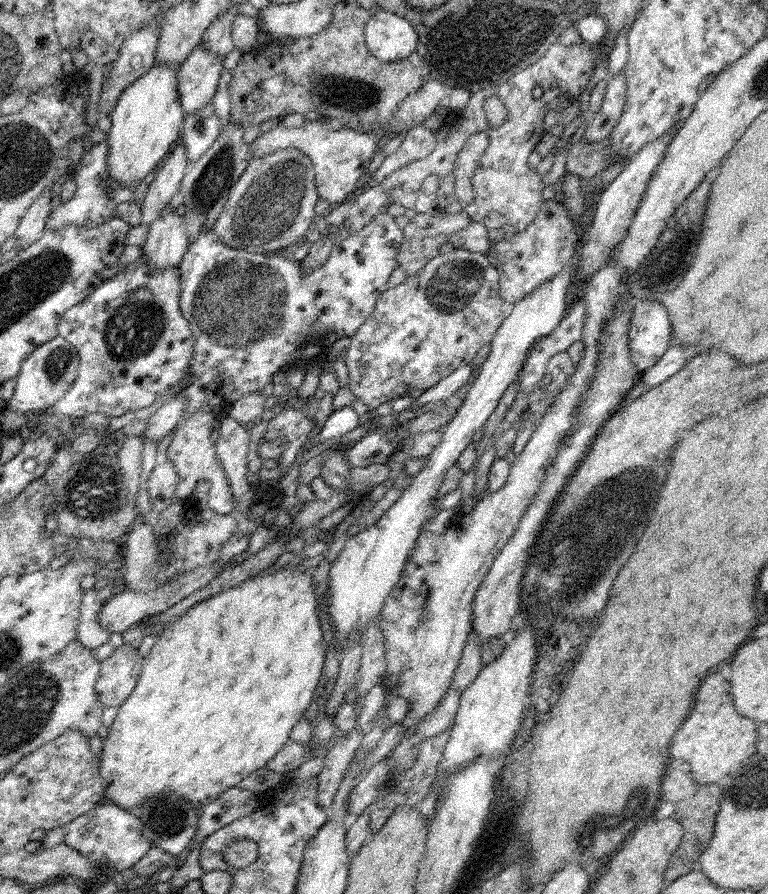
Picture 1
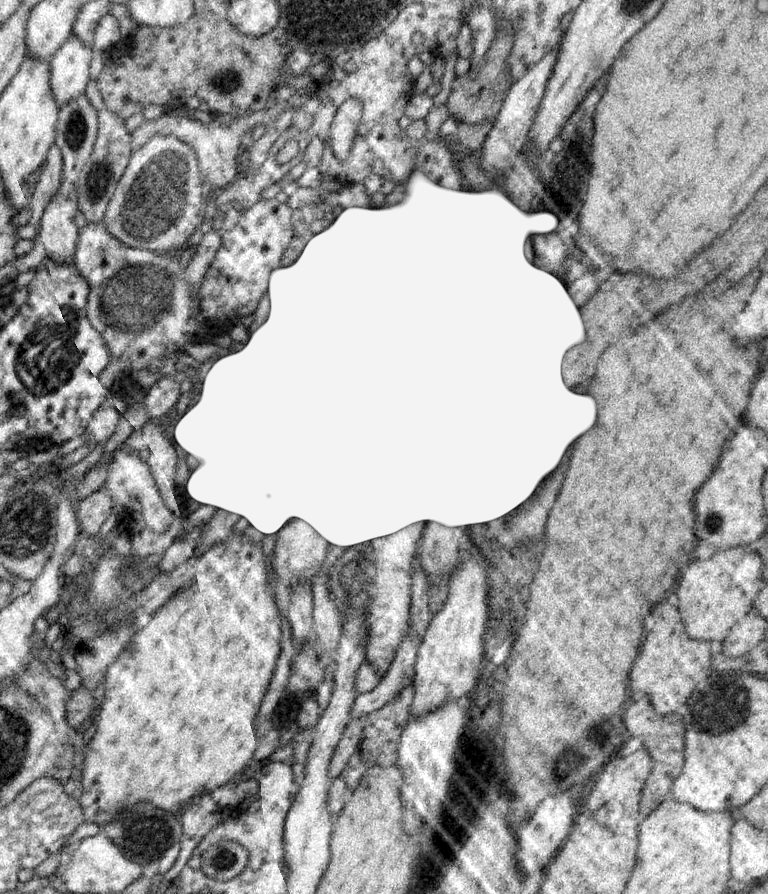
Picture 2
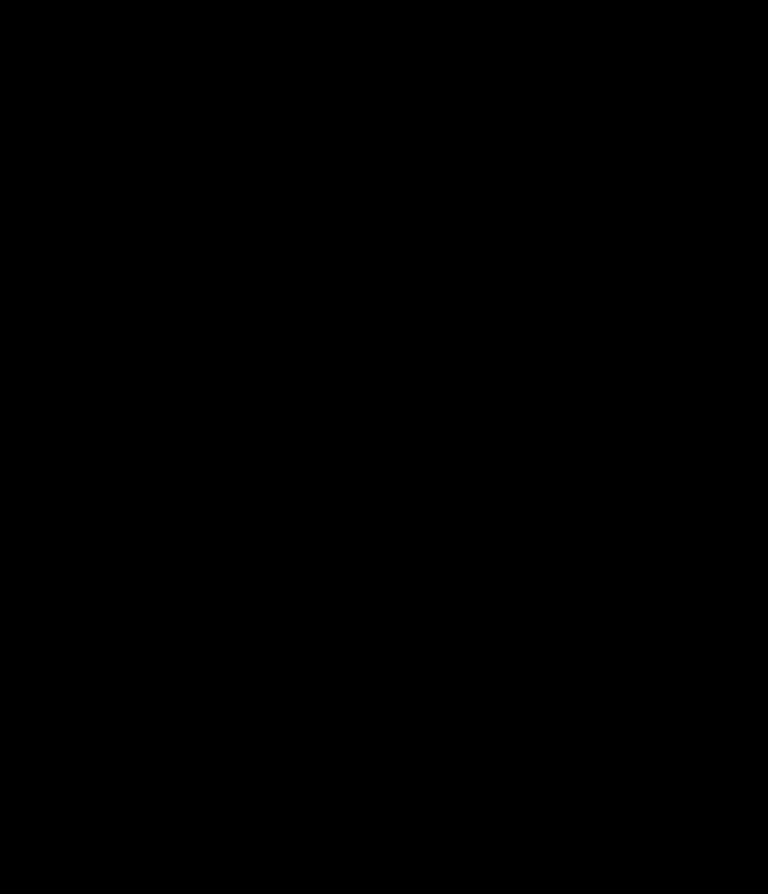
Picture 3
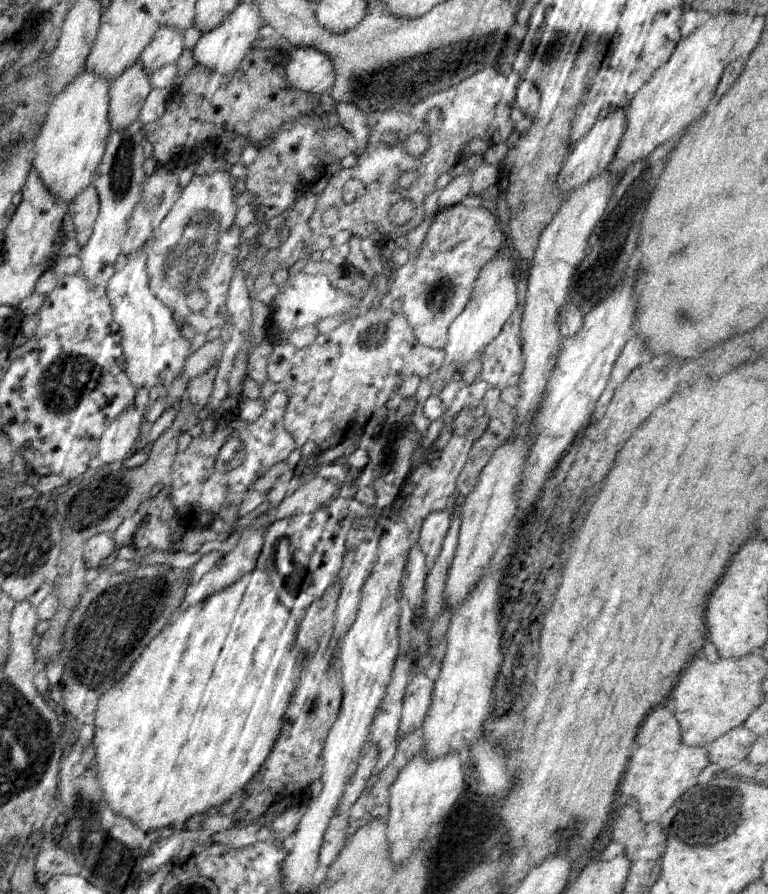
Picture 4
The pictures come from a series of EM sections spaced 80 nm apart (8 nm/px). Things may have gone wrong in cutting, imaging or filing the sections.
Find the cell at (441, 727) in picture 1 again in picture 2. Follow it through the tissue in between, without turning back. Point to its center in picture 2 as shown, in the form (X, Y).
(402, 671)

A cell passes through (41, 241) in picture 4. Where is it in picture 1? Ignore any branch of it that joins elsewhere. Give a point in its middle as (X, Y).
(92, 207)

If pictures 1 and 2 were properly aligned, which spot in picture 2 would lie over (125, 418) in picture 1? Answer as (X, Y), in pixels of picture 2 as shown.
(52, 451)

